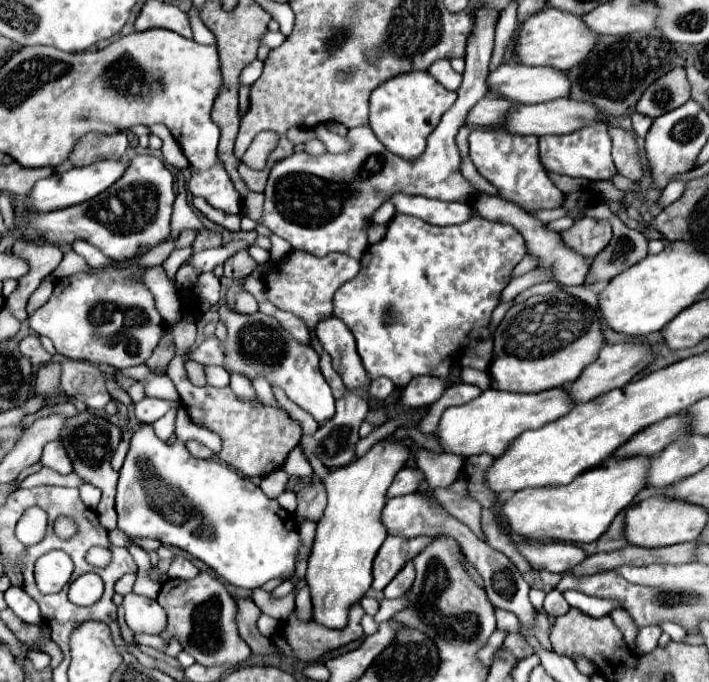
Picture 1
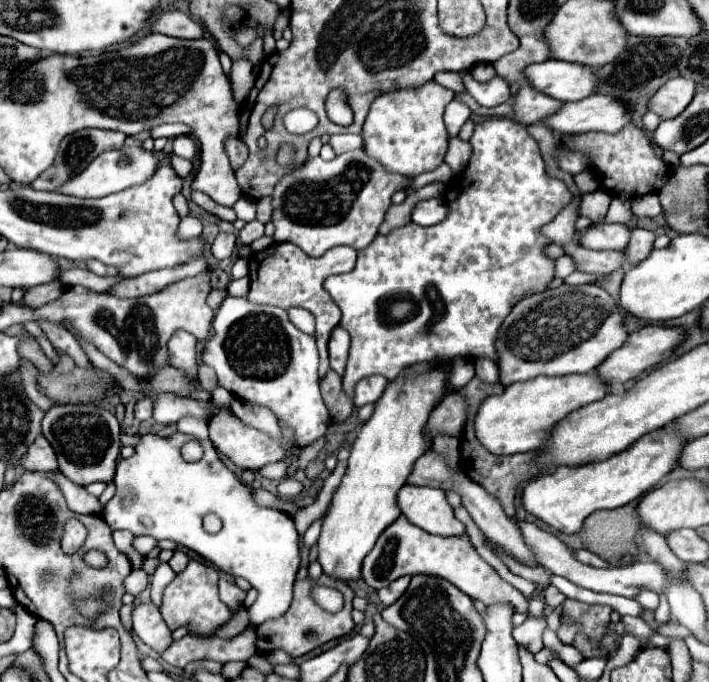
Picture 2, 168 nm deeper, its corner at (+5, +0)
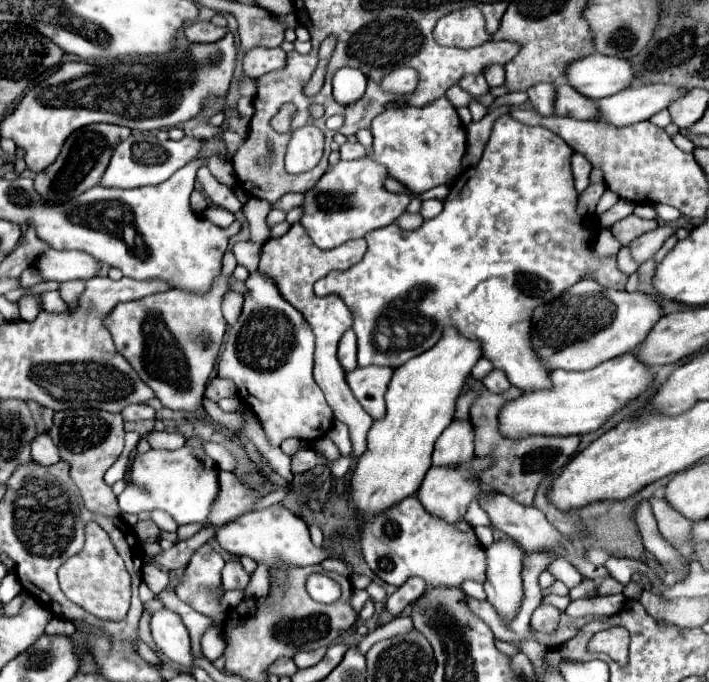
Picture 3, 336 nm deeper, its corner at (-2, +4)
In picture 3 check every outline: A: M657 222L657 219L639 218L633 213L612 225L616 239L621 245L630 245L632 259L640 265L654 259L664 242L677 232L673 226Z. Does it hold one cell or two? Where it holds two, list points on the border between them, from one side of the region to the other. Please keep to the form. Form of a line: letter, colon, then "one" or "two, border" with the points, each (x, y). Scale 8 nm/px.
A: two, border (661, 224), (639, 235), (630, 245)

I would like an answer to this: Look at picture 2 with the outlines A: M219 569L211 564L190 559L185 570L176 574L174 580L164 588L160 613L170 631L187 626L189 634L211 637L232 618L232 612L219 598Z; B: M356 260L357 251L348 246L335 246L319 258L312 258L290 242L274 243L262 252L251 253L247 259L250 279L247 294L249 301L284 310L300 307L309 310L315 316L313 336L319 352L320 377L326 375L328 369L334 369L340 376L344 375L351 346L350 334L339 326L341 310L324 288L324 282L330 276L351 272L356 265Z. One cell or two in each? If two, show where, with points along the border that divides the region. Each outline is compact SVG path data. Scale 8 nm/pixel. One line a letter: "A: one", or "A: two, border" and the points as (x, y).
A: one
B: two, border (338, 325), (329, 333), (326, 345), (330, 368)

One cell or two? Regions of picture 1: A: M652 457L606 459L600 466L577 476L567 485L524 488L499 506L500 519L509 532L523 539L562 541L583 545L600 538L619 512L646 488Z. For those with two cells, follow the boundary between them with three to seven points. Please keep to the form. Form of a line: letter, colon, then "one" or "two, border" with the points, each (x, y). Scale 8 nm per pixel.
A: one

